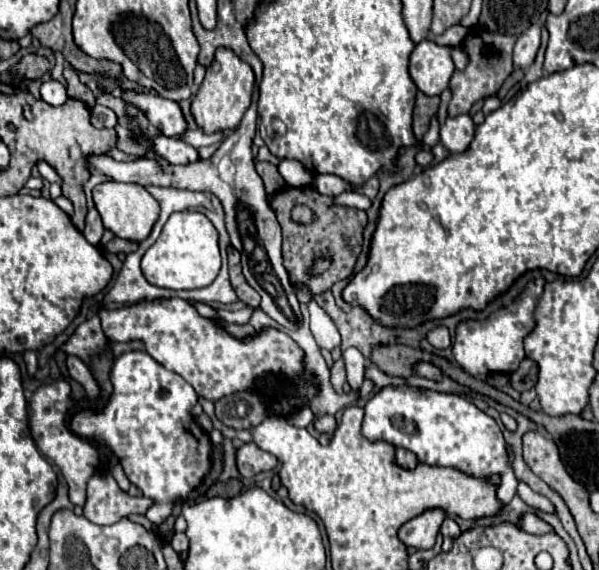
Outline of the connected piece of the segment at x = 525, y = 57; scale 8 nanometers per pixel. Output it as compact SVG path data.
M531 26L523 36L519 36L513 50L513 66L519 70L529 68L539 50L539 42L541 42L539 26Z

